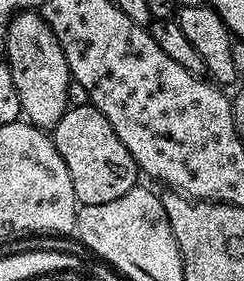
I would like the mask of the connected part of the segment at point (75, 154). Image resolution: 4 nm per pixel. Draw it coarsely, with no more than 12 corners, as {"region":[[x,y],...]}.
{"region":[[68,106],[53,138],[76,204],[105,205],[141,172],[96,107]]}

